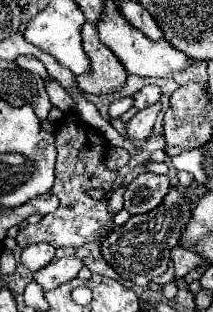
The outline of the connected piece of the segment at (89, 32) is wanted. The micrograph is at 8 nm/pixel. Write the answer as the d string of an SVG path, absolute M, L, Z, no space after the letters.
M85 21L81 29L83 37L83 49L91 61L91 69L79 77L75 77L77 87L85 93L93 95L103 95L103 93L113 93L117 87L127 79L127 71L123 69L121 61L107 49L99 37L97 37L97 27L89 21Z

